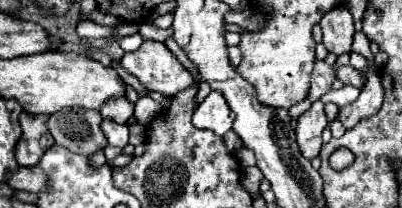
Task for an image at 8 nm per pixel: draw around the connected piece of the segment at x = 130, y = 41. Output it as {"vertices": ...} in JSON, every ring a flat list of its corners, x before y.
{"vertices":[[139,33,129,35,127,37,122,37,121,39,117,40,120,47,125,52,131,52,137,50,143,41,144,38]]}

